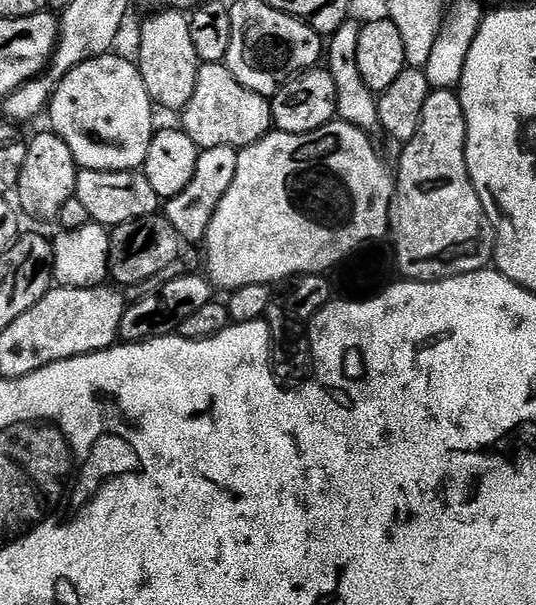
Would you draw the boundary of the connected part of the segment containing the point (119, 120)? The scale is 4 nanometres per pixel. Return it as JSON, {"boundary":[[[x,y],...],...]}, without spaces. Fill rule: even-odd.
{"boundary":[[[115,55],[94,56],[78,64],[58,84],[49,105],[50,127],[69,146],[76,165],[83,170],[130,172],[142,169],[153,135],[153,101],[145,90],[139,65]]]}

